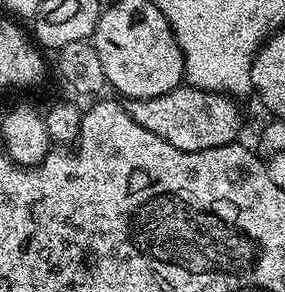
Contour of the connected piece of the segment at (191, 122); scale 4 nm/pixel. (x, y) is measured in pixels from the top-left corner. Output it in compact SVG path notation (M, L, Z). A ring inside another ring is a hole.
M182 84L163 96L128 99L127 109L131 120L135 120L141 128L147 128L147 132L155 132L159 140L167 140L167 144L183 152L203 152L207 148L234 145L240 139L237 137L241 134L241 110L237 102L236 97L220 90L200 90L198 86Z

